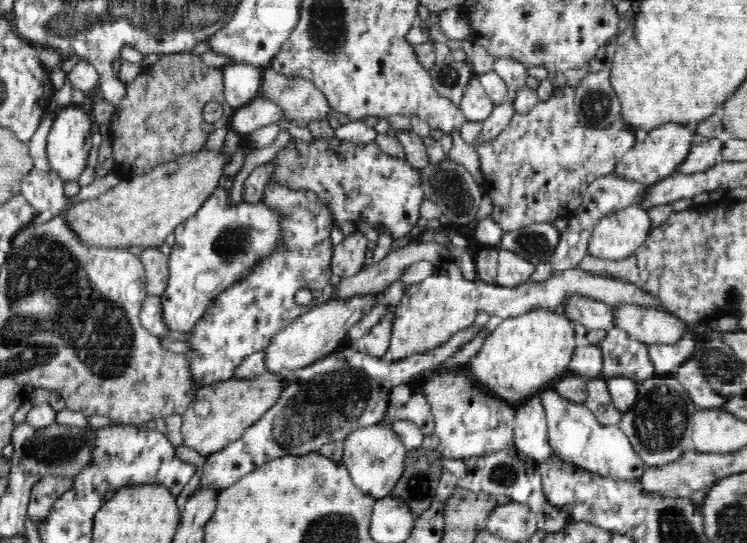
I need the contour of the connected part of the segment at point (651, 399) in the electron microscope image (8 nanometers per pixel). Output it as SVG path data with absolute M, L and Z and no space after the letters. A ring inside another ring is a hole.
M670 375L654 376L637 382L637 400L618 425L630 440L634 451L648 467L677 463L684 452L692 450L693 416L699 410L684 386Z

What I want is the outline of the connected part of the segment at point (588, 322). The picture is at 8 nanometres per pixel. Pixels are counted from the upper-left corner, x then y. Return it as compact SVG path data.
M570 296L564 304L564 312L587 330L606 330L616 327L612 309L603 302L585 296Z

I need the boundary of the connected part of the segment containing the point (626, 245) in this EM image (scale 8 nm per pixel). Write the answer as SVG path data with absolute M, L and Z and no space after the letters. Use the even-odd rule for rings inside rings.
M638 204L603 216L593 228L587 252L602 260L624 260L652 230L649 211Z

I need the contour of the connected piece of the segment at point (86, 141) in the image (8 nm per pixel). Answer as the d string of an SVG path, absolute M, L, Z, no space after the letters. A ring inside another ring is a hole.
M64 106L56 112L49 135L47 136L47 158L51 170L63 181L77 182L82 170L88 166L88 152L92 148L92 124L94 119L91 112L83 107L72 108Z

